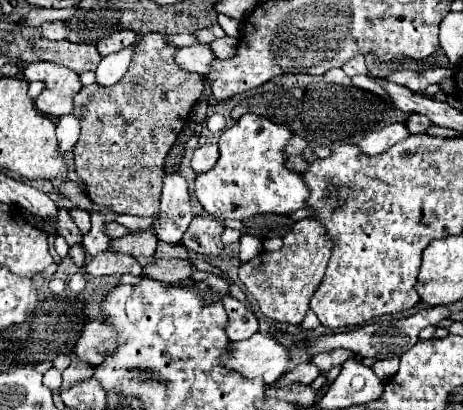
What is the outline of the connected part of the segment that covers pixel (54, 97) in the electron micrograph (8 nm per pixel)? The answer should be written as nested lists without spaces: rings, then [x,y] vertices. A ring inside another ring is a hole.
[[[32,62],[24,68],[24,78],[28,82],[32,80],[44,80],[46,90],[36,98],[36,108],[46,116],[64,116],[72,114],[74,96],[80,92],[80,76],[60,64],[54,62]]]

